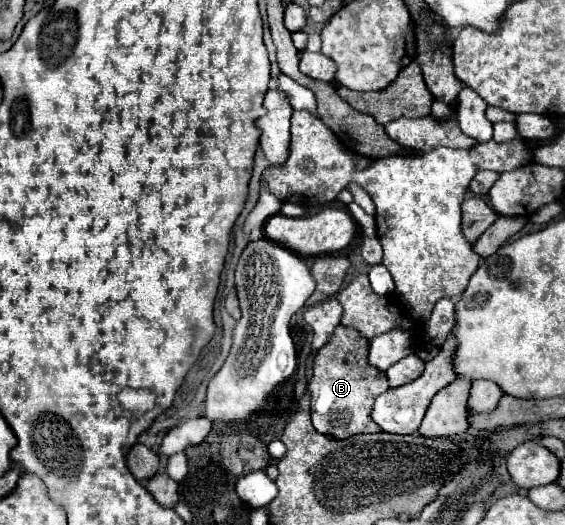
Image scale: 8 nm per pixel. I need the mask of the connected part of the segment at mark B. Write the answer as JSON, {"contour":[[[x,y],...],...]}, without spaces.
{"contour":[[[340,324],[332,340],[318,350],[308,392],[312,394],[312,424],[320,434],[342,440],[354,434],[380,432],[378,424],[370,420],[370,410],[376,396],[388,390],[388,378],[386,372],[368,364],[368,344],[358,330]]]}

